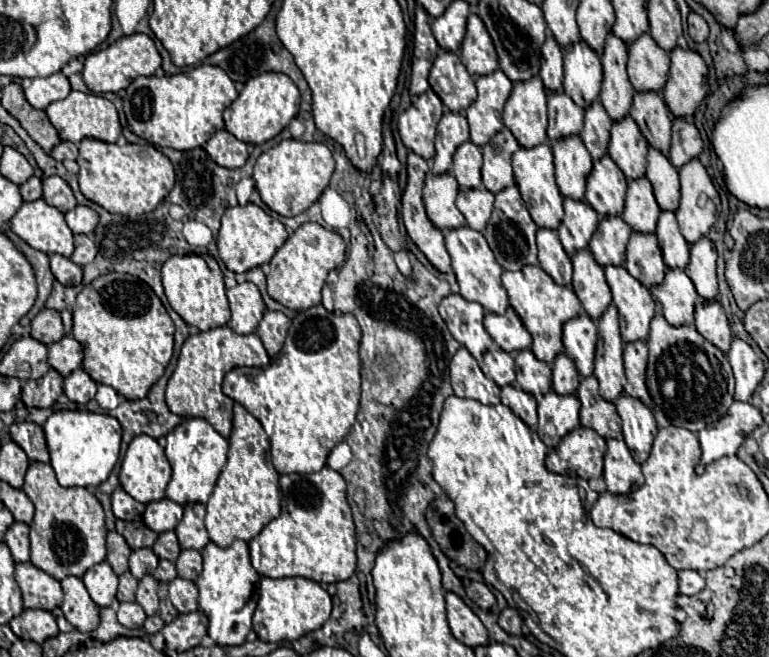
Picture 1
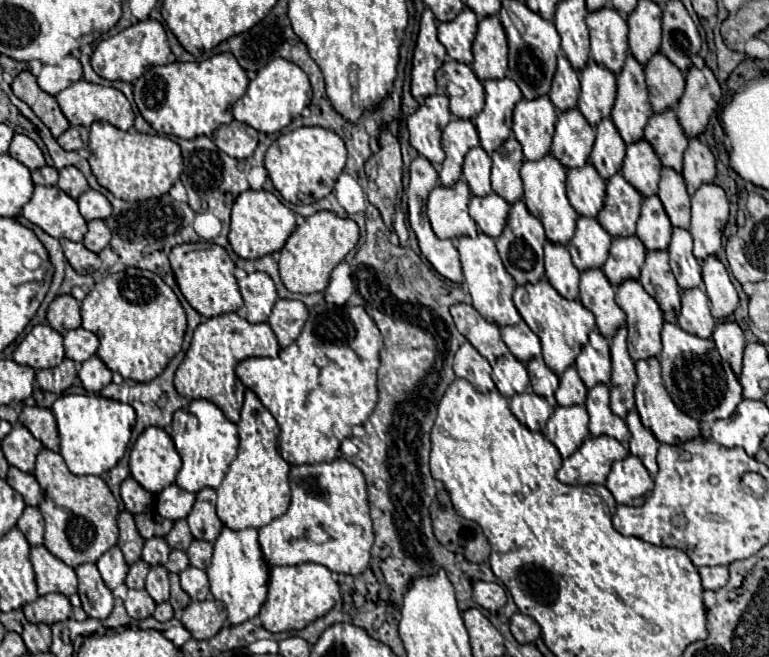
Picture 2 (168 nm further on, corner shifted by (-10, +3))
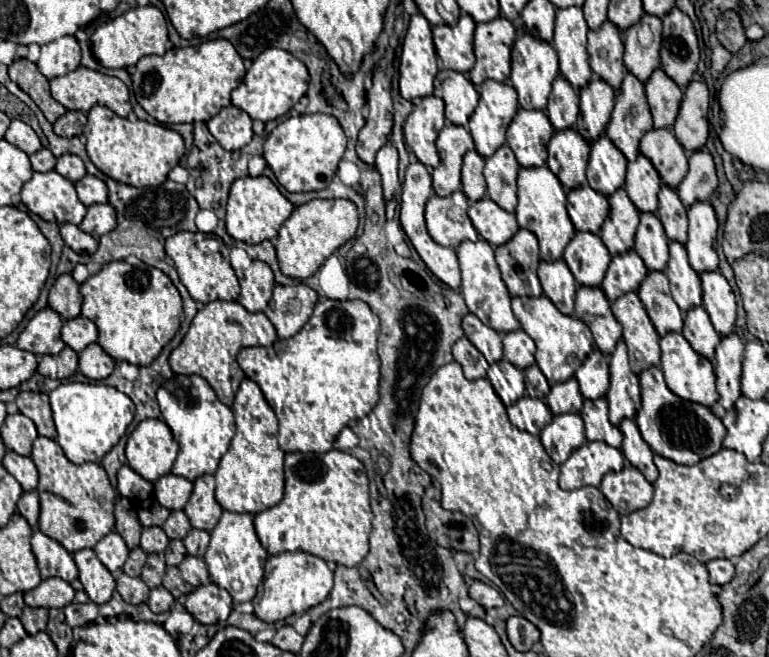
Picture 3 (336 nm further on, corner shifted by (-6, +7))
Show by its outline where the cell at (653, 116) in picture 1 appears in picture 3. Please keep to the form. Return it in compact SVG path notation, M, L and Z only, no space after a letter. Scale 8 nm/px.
M650 130L640 142L640 154L648 156L662 182L676 190L688 172L688 158L672 130Z

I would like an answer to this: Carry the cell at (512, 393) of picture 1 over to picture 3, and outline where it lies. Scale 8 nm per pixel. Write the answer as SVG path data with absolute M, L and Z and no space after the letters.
M520 398L516 404L524 416L526 422L526 430L534 436L540 434L540 430L544 428L544 424L548 424L548 420L552 420L552 412L550 408L538 400L538 398Z

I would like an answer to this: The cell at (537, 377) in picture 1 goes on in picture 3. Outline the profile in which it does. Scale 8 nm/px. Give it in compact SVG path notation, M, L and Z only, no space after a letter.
M532 364L524 374L526 374L526 392L532 398L544 400L548 396L548 392L550 392L550 384L548 384L546 376L540 372L540 368L536 364Z

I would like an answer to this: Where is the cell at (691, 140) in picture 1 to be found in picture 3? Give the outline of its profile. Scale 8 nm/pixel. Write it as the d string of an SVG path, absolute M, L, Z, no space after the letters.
M698 150L688 160L688 174L678 186L678 196L686 208L696 200L708 200L718 186L714 160L706 150Z

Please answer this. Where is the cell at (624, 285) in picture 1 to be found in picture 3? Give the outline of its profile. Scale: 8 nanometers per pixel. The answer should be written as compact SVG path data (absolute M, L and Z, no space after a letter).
M636 292L624 294L612 302L614 318L624 328L624 342L628 346L630 366L636 374L660 364L660 336L654 330Z

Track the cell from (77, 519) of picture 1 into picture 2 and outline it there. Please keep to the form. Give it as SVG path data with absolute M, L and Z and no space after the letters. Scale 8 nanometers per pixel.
M40 450L36 458L36 472L34 472L44 500L40 502L40 512L44 516L46 532L44 532L44 546L60 558L64 564L76 568L86 562L96 562L104 552L116 546L119 529L116 526L118 516L118 502L114 500L106 482L98 476L74 476L68 468L64 458L52 450Z

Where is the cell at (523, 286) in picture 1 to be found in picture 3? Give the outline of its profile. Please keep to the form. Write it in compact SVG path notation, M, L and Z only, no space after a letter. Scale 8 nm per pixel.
M546 296L512 298L512 310L518 322L522 324L522 330L528 332L528 336L532 336L532 340L536 342L536 364L544 372L544 376L548 376L548 382L558 384L570 380L576 368L580 368L584 358L594 348L594 340L588 326L574 316L560 314L560 310Z

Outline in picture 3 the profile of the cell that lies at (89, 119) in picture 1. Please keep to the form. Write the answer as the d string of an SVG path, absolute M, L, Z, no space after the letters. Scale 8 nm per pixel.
M78 66L76 70L72 70L72 72L64 74L64 76L52 78L52 80L50 80L50 88L52 88L54 100L58 100L58 102L60 102L64 108L68 108L68 110L88 112L94 104L102 104L102 106L108 106L112 112L116 112L116 114L122 116L122 118L126 118L126 116L132 112L126 84L124 84L122 80L114 78L114 76L108 76L108 74L90 70L90 68L86 68L86 66Z

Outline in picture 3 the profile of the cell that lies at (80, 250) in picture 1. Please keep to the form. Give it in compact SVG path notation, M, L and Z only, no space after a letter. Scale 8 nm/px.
M92 204L88 206L88 212L80 224L84 232L88 232L94 238L100 238L116 228L116 210L112 204Z

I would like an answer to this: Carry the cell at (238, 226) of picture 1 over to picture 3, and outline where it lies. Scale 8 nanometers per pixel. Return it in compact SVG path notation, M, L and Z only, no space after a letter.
M246 176L234 180L226 206L226 230L234 240L246 244L258 244L262 240L272 240L278 236L278 228L292 214L292 202L278 190L278 186L268 176Z

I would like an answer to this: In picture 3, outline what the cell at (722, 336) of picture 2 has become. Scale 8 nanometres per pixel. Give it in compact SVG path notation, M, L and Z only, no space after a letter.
M736 334L724 336L716 348L716 390L720 394L720 404L724 410L734 408L736 400L742 396L740 392L740 374L742 374L742 358L744 344Z

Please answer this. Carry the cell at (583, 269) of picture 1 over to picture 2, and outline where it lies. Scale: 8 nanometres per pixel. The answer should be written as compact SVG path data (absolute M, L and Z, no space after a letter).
M588 268L580 276L580 300L596 316L598 330L612 338L616 328L626 322L624 310L614 300L614 286L600 268Z

